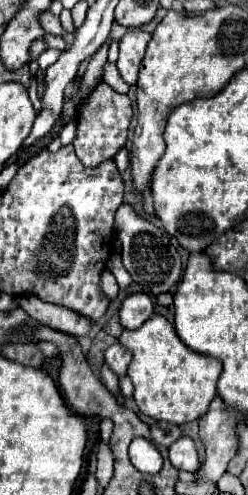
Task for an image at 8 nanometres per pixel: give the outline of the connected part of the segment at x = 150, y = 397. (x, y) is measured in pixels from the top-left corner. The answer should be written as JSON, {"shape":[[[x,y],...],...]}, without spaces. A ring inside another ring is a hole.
{"shape":[[[155,314],[141,328],[123,330],[119,342],[133,354],[127,374],[135,388],[133,398],[145,416],[171,424],[185,424],[207,412],[209,402],[217,396],[221,362],[191,352],[165,316]]]}

